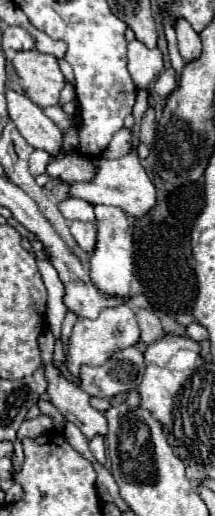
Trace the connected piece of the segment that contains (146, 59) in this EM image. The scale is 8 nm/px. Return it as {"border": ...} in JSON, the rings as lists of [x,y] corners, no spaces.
{"border":[[[132,40],[128,44],[128,56],[126,56],[128,72],[136,84],[138,90],[148,88],[158,74],[162,72],[162,52],[158,48],[150,50],[142,42]]]}

